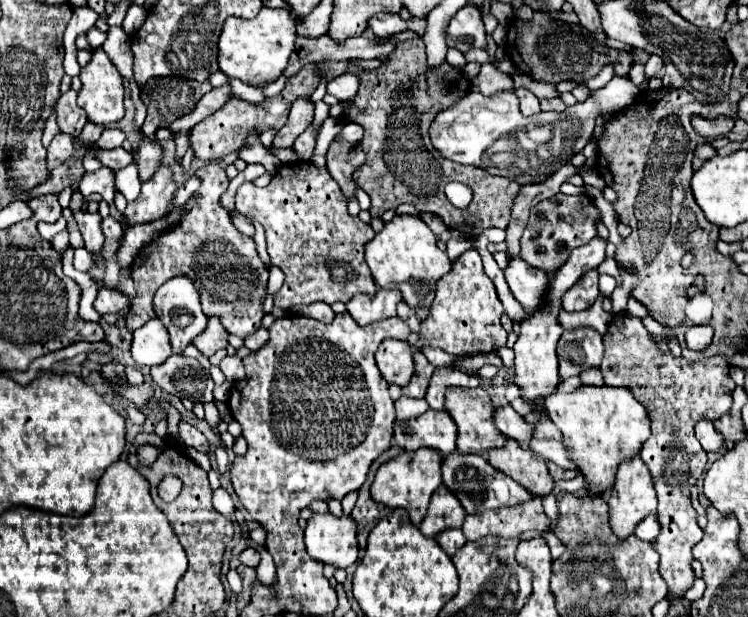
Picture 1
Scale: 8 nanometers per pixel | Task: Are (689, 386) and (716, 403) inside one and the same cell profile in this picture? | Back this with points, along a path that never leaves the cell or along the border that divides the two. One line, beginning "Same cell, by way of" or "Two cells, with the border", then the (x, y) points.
Same cell, by way of (702, 401)

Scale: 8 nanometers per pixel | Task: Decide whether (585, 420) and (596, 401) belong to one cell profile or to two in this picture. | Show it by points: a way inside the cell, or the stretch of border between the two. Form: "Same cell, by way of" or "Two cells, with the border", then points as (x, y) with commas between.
Same cell, by way of (596, 412)

